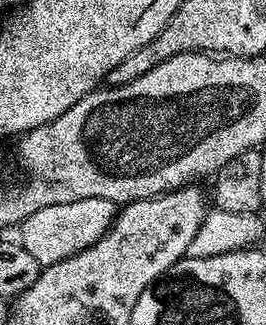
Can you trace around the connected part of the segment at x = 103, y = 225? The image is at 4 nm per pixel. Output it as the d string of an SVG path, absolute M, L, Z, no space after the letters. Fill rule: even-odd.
M103 198L92 200L72 200L72 204L52 204L32 212L21 223L20 241L24 248L39 264L39 267L51 266L100 240L114 222L116 203Z

